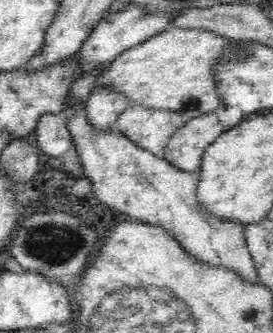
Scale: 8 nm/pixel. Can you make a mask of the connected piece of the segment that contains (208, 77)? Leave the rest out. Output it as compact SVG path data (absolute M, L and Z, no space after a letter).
M169 28L168 30L151 36L141 44L125 50L113 58L109 63L103 63L91 92L105 87L109 91L115 91L129 99L130 106L137 105L151 109L170 110L180 112L186 121L197 118L203 114L216 111L221 107L217 91L215 91L215 73L213 73L213 62L217 56L225 52L229 39L220 34L208 30L193 30L183 28Z

